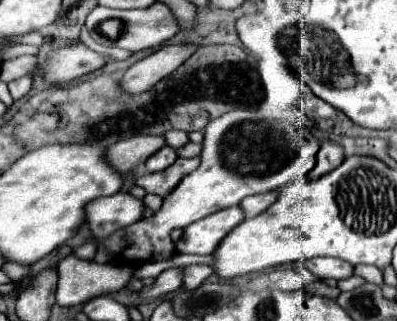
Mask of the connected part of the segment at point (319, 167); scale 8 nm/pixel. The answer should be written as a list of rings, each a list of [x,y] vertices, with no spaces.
[[[325,140],[317,152],[317,164],[315,168],[309,172],[309,180],[315,180],[315,178],[321,178],[325,176],[327,172],[335,170],[339,164],[343,162],[343,148],[337,144],[337,142],[331,142],[331,140]]]

